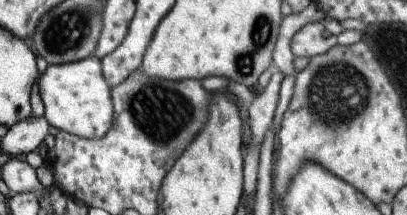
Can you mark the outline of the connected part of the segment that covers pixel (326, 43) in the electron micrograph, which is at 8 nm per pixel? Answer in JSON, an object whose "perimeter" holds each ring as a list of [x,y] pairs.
{"perimeter":[[[311,23],[293,33],[290,49],[294,58],[310,59],[327,52],[335,44],[335,35],[328,33],[322,23]]]}

